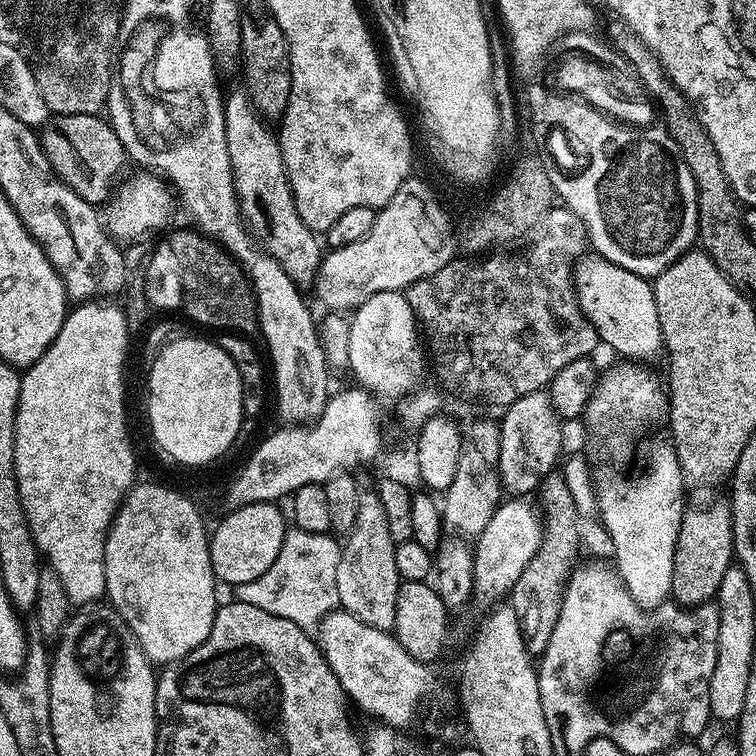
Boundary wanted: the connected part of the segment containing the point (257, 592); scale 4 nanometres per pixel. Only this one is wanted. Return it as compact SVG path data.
M289 527L284 534L282 550L278 550L278 558L274 558L270 570L254 578L254 582L235 585L235 599L241 604L258 606L258 610L266 610L266 614L290 618L290 622L305 630L319 629L321 620L328 613L337 611L340 602L338 562L341 547L341 541L328 532L307 532Z

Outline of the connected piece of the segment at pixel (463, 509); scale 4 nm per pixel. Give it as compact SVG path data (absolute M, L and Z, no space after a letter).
M495 419L493 420L476 420L469 428L463 433L464 445L460 451L460 457L458 458L458 474L454 474L454 482L450 482L447 492L442 496L442 515L445 525L449 529L455 530L457 533L463 534L468 538L475 538L479 536L482 530L486 530L486 522L490 522L490 518L496 513L497 508L502 503L502 489L500 486L500 467L498 466L498 454L500 453L500 425Z

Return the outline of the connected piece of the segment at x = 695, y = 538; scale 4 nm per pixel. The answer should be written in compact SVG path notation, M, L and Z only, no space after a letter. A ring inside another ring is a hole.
M727 503L712 504L709 508L689 507L682 518L674 550L671 599L686 608L699 608L709 603L722 582L722 574L733 564L731 507Z

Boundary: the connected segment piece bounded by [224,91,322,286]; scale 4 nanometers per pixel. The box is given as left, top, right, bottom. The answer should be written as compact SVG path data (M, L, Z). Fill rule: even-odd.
M243 91L230 95L224 101L224 129L226 150L230 154L232 181L236 187L236 199L240 202L240 215L244 217L251 235L262 245L265 252L290 274L297 286L311 285L316 279L322 251L317 233L311 232L298 218L288 175L282 162L282 150L277 133L264 124L259 112L252 106Z

